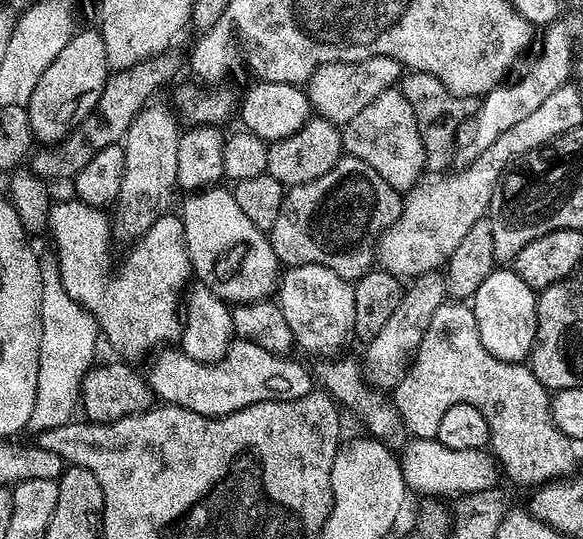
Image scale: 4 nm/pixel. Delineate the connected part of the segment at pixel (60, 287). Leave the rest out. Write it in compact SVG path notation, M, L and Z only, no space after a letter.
M44 255L39 261L41 270L41 354L37 366L37 396L33 402L33 412L29 414L27 428L32 433L41 430L53 430L53 426L65 426L76 419L79 403L79 386L83 375L96 363L95 351L101 345L99 323L80 304L73 302L69 294L65 294L65 286L59 277L59 265L54 255Z

